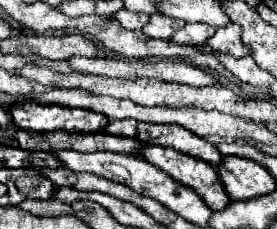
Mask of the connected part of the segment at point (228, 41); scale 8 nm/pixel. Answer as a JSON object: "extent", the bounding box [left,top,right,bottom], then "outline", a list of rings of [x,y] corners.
{"extent":[207,23,249,59],"outline":[[[229,23],[227,27],[217,29],[217,33],[207,39],[207,45],[213,47],[213,51],[233,55],[235,59],[243,59],[245,55],[249,55],[249,47],[241,43],[241,27],[237,27],[237,23]]]}

